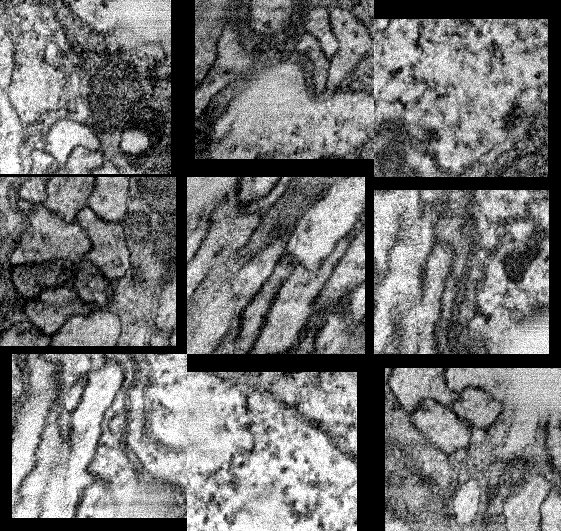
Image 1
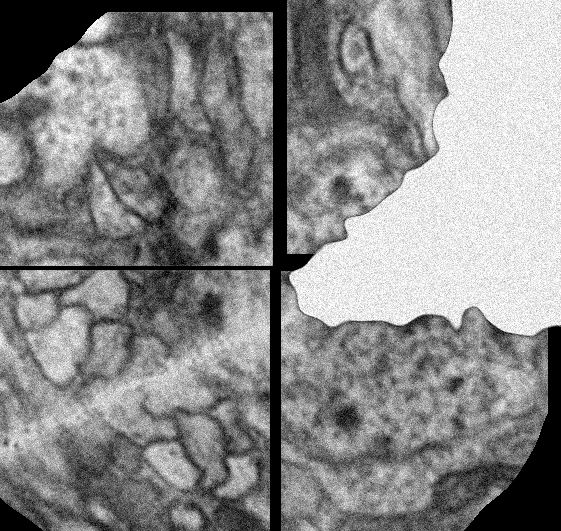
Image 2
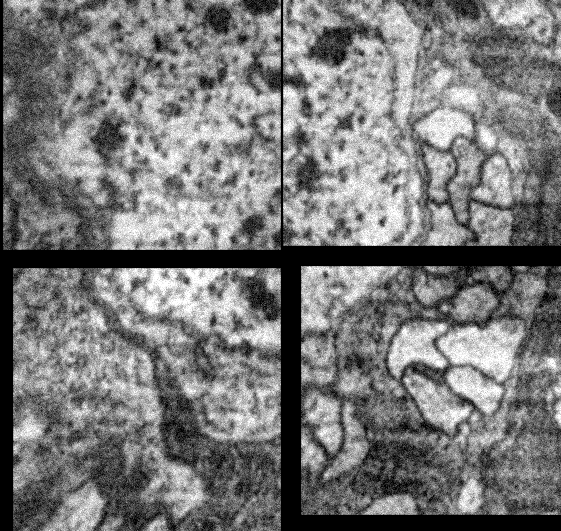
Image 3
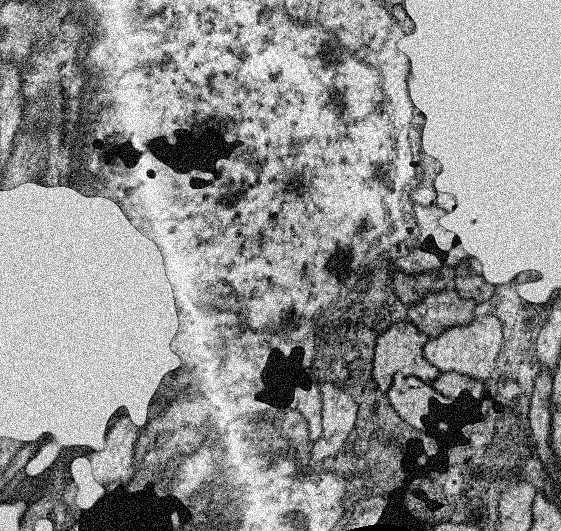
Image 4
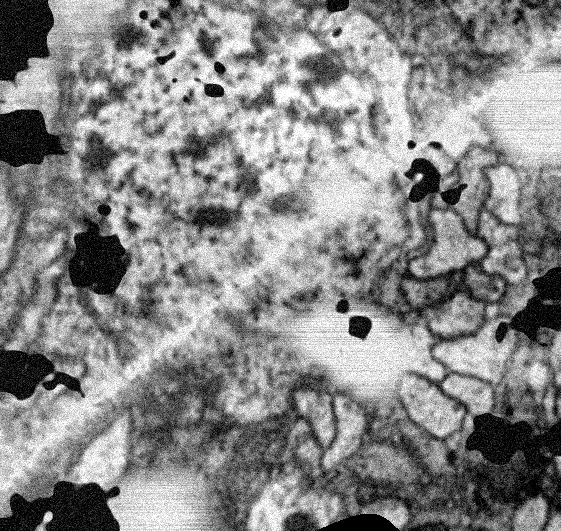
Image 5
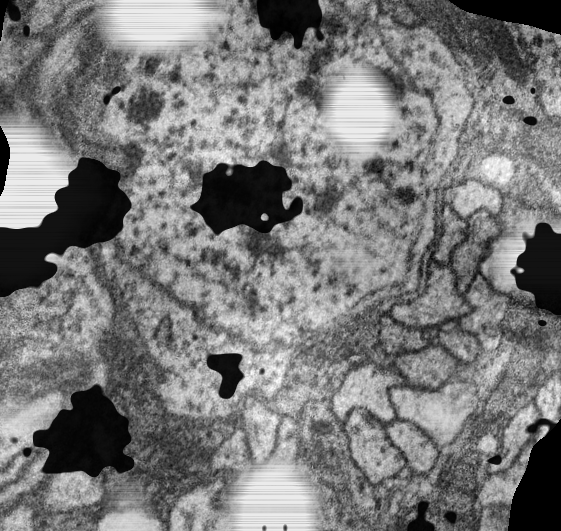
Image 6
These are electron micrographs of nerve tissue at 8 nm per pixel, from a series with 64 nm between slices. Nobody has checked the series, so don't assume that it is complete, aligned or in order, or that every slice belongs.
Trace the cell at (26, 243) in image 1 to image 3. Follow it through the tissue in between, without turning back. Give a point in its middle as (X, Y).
(448, 236)

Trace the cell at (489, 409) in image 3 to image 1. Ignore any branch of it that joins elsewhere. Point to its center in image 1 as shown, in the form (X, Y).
(480, 408)

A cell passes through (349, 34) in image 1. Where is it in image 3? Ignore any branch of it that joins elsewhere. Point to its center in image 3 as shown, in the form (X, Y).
(355, 449)

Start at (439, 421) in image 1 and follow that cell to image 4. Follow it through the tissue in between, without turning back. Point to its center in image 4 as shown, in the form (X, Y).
(417, 402)

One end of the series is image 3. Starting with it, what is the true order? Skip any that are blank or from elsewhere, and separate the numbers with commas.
3, 6, 5, 4, 2, 1

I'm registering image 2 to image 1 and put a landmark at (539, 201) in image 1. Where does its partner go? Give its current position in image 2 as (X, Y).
(529, 376)

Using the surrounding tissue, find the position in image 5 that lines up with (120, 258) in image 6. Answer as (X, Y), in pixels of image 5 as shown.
(114, 311)

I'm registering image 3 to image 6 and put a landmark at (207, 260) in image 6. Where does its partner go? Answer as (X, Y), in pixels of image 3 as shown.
(221, 283)

